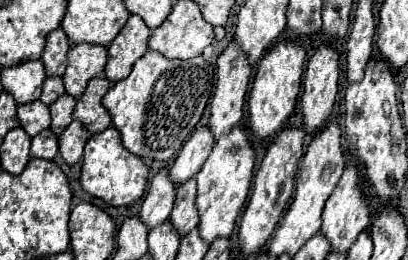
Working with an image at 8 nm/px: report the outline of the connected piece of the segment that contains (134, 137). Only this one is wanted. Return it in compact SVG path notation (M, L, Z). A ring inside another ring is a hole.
M147 51L131 69L127 79L117 81L107 95L103 105L109 107L113 127L121 133L123 145L143 157L169 161L175 157L179 147L187 141L195 125L199 123L205 105L211 97L215 81L215 67L201 55L193 59L167 59L161 53Z

